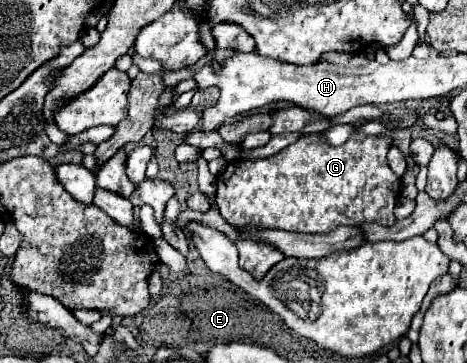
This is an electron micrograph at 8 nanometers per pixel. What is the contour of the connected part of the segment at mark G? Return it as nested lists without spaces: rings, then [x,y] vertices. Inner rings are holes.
[[[354,132],[342,146],[330,146],[316,136],[302,136],[298,142],[286,146],[270,158],[240,160],[228,164],[222,176],[216,178],[218,210],[234,226],[274,228],[306,234],[324,234],[340,224],[354,226],[354,222],[376,222],[382,226],[392,226],[396,222],[392,212],[400,192],[400,178],[388,166],[387,153],[391,146],[392,140],[385,134],[369,136]]]

